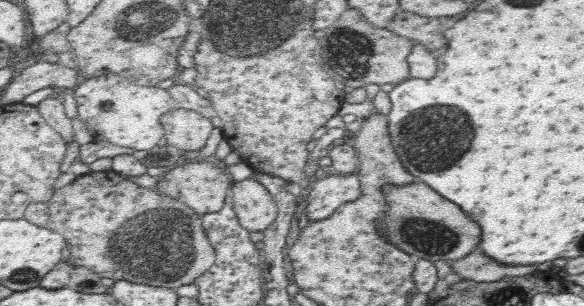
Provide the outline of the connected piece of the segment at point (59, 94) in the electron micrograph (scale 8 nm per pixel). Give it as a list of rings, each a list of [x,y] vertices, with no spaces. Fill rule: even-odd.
[[[55,87],[52,97],[38,103],[40,115],[43,115],[50,127],[58,131],[67,142],[74,140],[72,127],[84,127],[84,122],[80,121],[80,118],[69,119],[66,116],[66,107],[62,106],[68,97],[72,97],[74,88]]]

